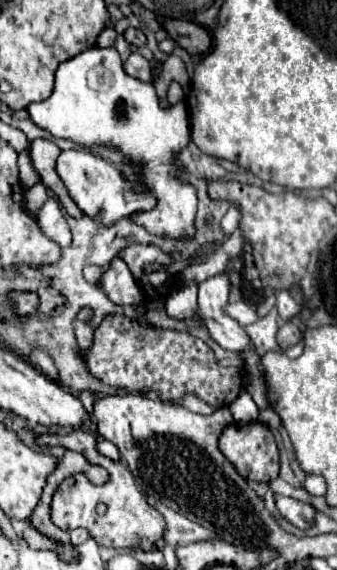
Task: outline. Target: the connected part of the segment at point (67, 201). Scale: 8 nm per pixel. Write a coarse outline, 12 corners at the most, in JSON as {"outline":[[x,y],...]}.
{"outline":[[35,139],[29,147],[33,165],[67,215],[81,209],[69,197],[55,171],[59,149],[53,141]]}

